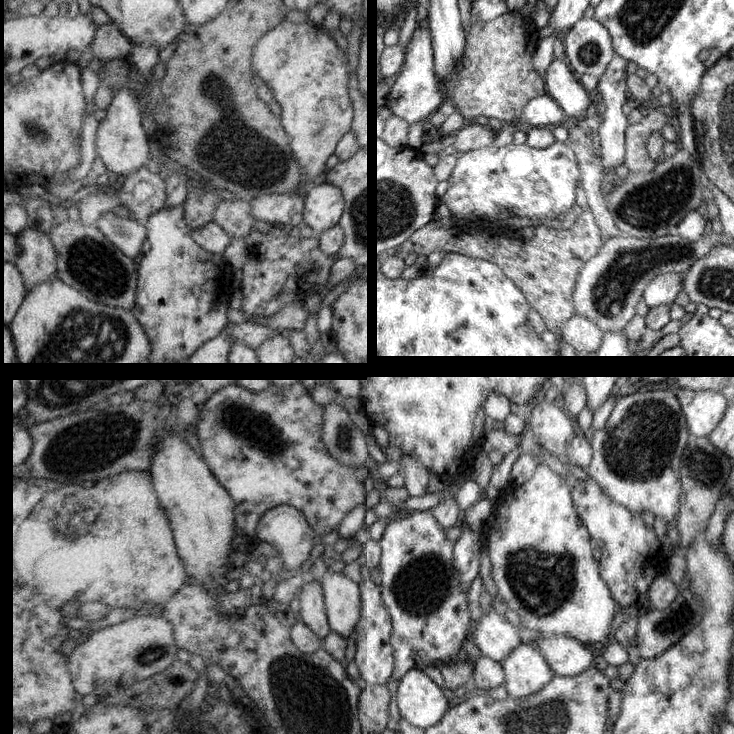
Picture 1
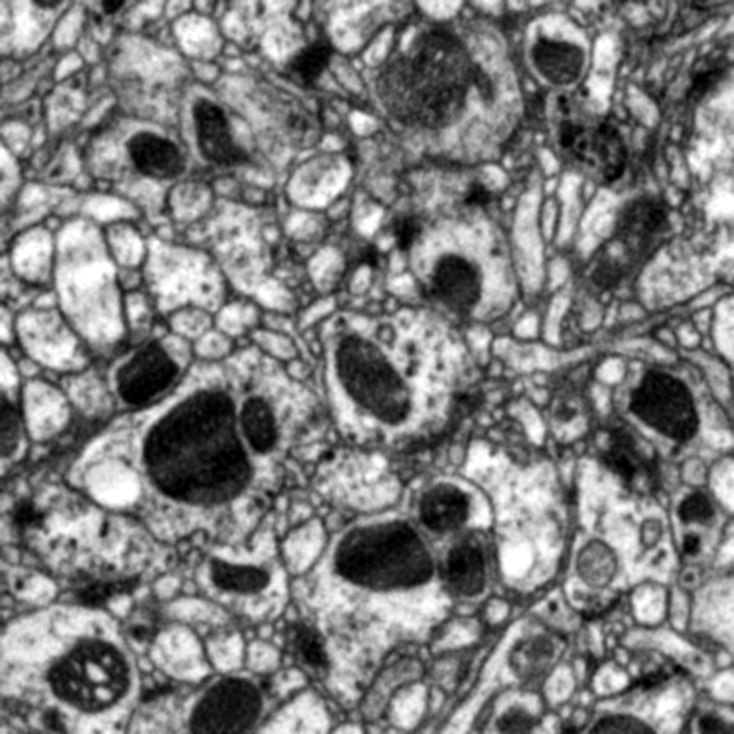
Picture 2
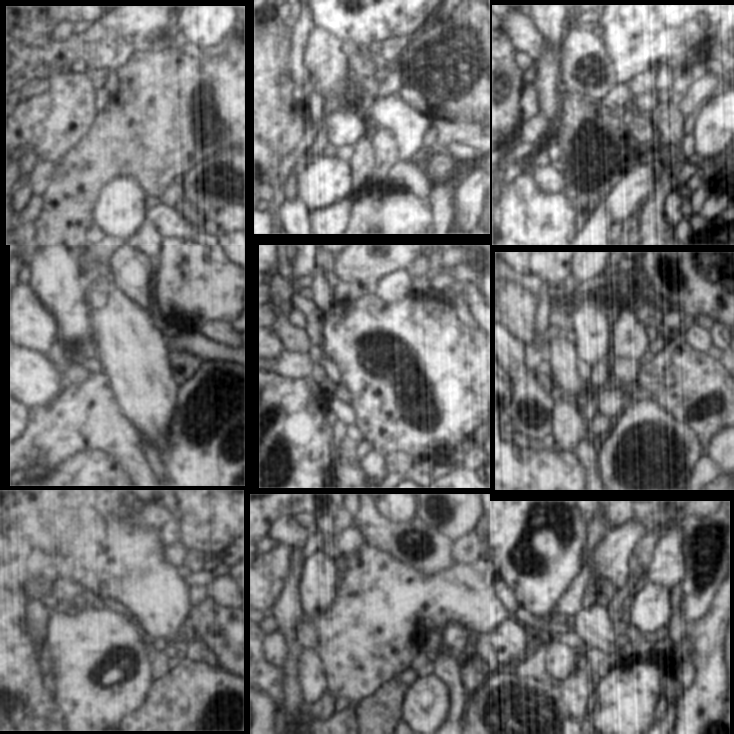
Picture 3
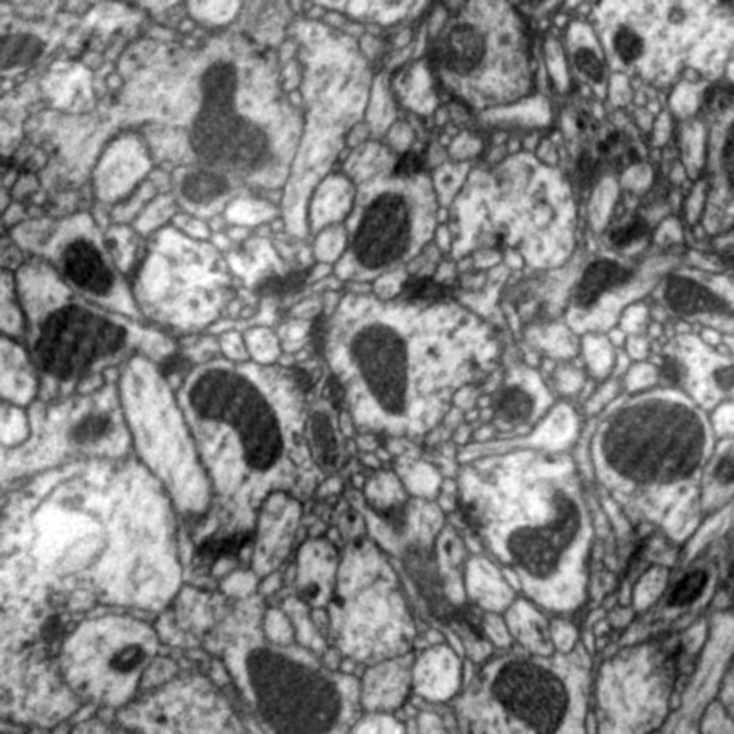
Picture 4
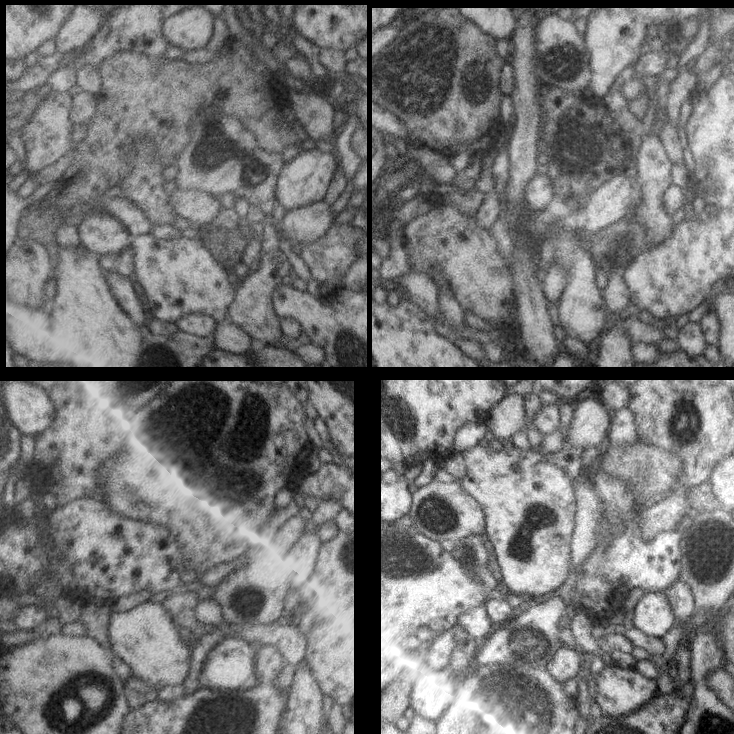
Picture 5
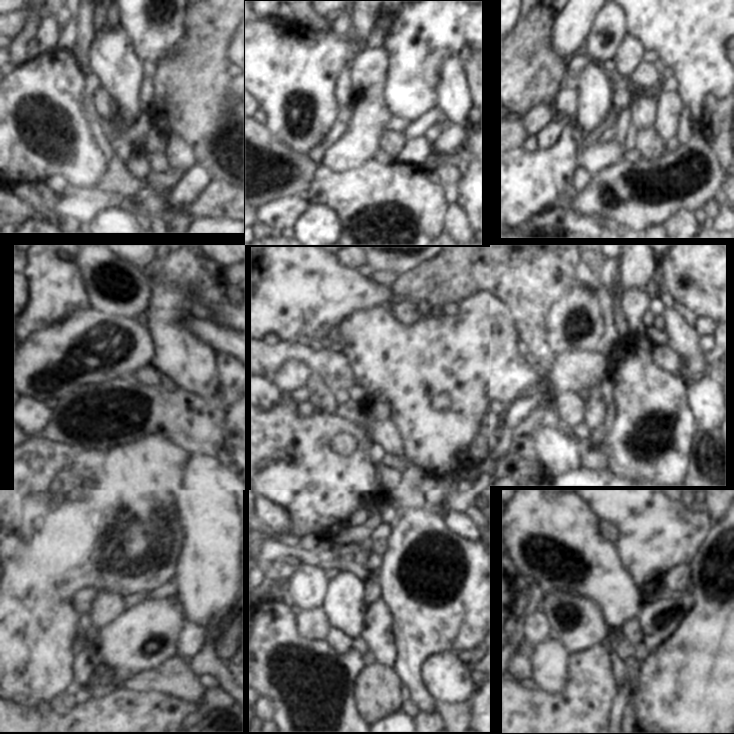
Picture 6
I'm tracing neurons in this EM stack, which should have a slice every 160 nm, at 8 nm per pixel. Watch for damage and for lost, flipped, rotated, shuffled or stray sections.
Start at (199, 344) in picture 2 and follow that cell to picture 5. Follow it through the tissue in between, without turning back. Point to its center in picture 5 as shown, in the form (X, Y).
(231, 338)

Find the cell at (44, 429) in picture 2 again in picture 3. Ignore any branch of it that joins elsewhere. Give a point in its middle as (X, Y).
(32, 376)

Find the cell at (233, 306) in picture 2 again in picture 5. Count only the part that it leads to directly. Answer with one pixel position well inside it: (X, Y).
(255, 312)

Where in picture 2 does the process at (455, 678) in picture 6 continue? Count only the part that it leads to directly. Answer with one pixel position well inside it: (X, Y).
(408, 710)

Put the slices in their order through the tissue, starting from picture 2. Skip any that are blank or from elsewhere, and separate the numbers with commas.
2, 5, 3, 4, 1, 6

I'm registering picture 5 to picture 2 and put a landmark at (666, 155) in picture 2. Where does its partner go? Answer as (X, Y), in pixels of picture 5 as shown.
(662, 154)

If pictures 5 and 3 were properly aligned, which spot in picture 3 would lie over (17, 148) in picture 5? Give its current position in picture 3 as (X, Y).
(35, 141)

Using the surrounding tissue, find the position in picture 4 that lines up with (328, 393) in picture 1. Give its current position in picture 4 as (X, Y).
(312, 377)

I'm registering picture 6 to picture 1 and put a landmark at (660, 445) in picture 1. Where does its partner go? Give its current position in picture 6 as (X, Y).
(670, 447)

